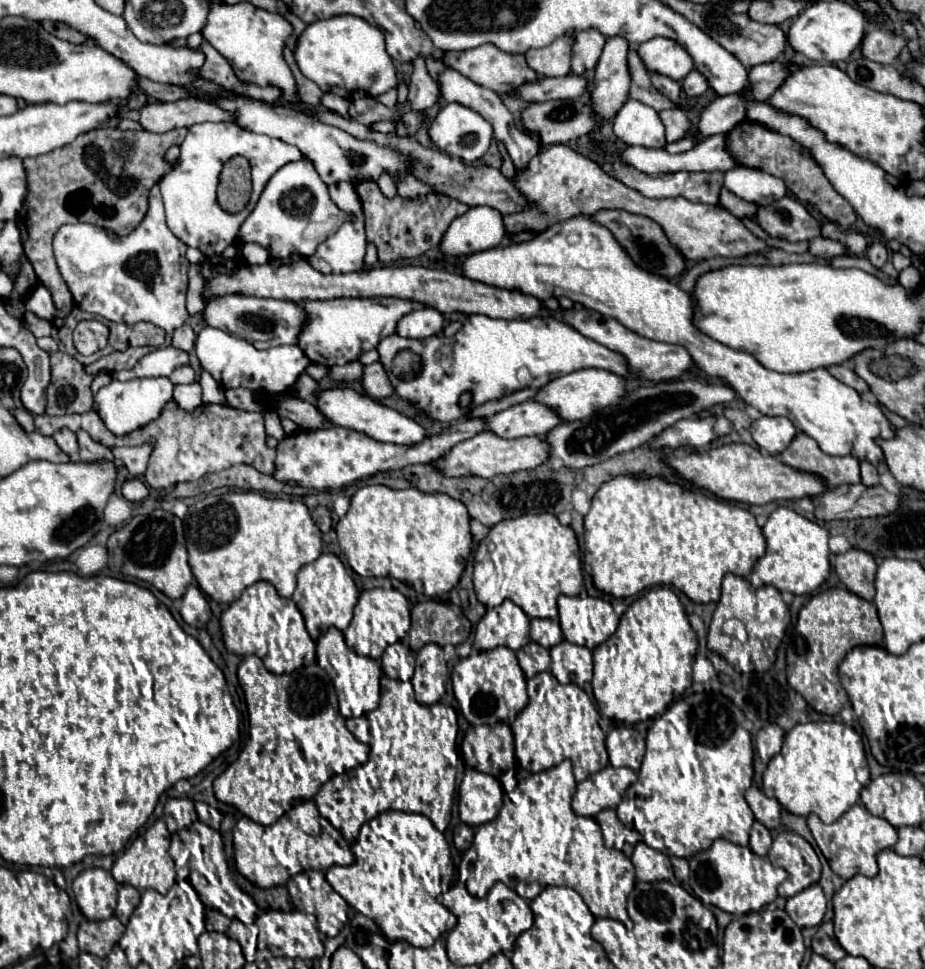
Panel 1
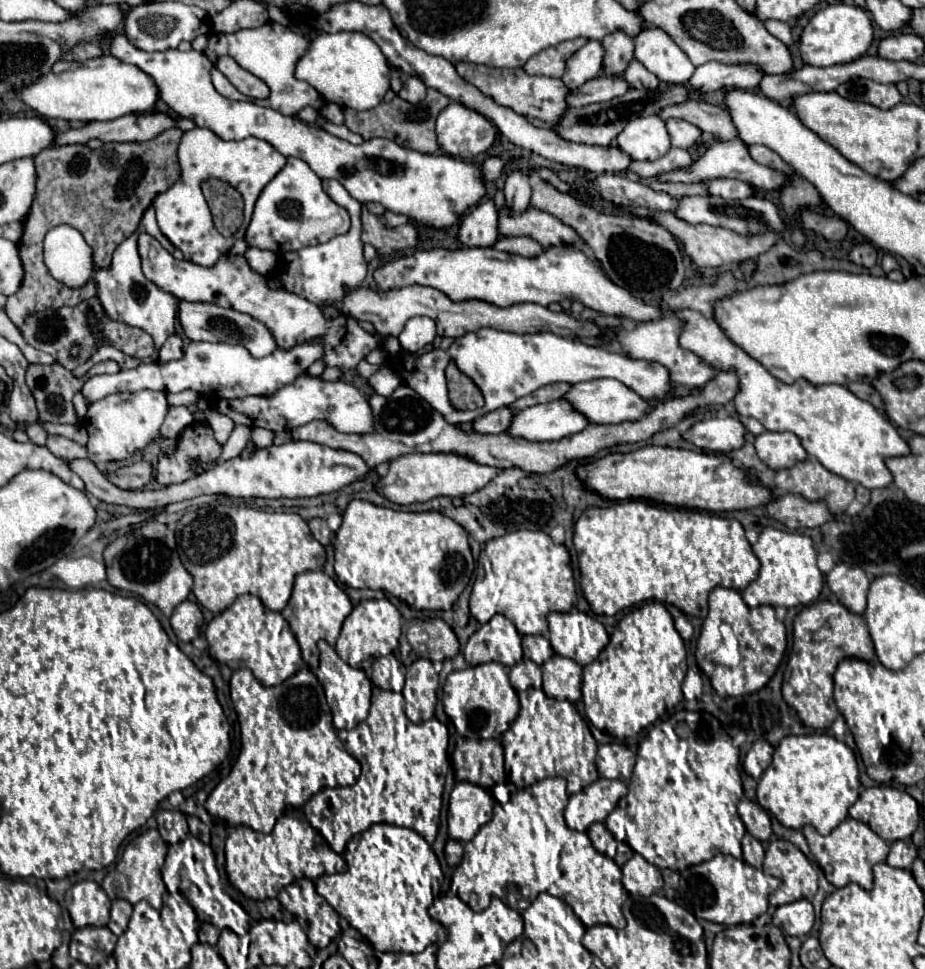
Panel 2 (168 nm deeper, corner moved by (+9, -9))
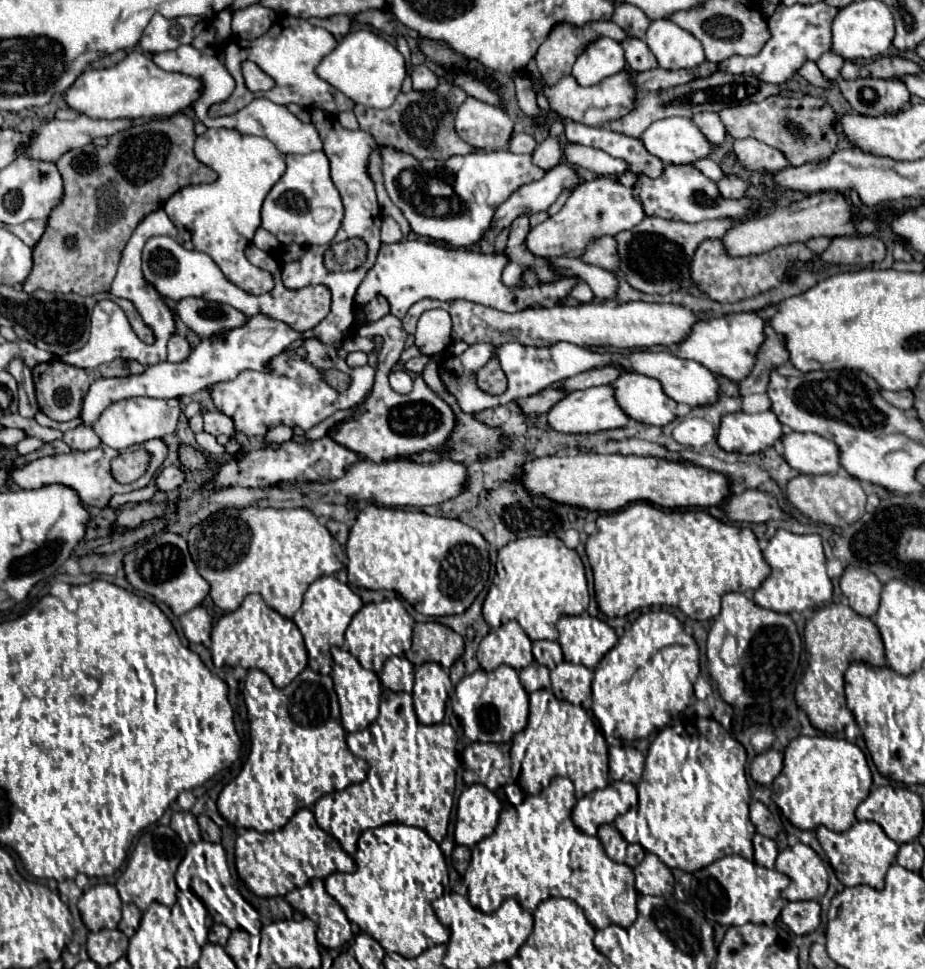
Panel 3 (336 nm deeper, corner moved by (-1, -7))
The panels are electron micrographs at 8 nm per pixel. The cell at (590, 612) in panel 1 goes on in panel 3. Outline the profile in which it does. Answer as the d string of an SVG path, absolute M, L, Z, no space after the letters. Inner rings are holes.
M563 616L557 622L559 646L567 662L583 664L593 670L599 660L617 644L617 634L605 622L589 616Z

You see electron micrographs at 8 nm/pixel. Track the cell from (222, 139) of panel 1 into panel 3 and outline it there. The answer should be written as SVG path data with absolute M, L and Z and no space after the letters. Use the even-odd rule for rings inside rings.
M209 128L197 136L195 156L213 168L219 178L207 186L185 186L165 202L163 210L177 228L189 230L195 250L209 254L231 284L253 296L269 292L273 288L271 274L249 264L245 248L261 226L259 212L267 192L285 172L285 156L267 138L241 136L227 128Z

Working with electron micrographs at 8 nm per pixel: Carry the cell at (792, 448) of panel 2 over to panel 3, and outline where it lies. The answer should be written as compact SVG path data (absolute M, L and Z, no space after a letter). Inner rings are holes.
M791 432L781 438L781 444L787 464L803 474L837 474L841 470L839 448L823 436Z

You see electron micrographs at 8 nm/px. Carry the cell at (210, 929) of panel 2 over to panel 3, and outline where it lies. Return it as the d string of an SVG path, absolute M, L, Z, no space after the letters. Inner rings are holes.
M213 924L209 928L208 942L211 944L219 944L219 946L225 946L227 944L227 938L229 938L231 930L223 924Z

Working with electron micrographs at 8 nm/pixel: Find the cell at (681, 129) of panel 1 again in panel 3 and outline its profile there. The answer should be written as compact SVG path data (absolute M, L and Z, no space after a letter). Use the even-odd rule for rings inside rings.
M703 112L703 114L695 114L693 122L701 128L701 132L707 136L709 142L713 144L721 144L725 140L725 126L719 118L717 112Z

